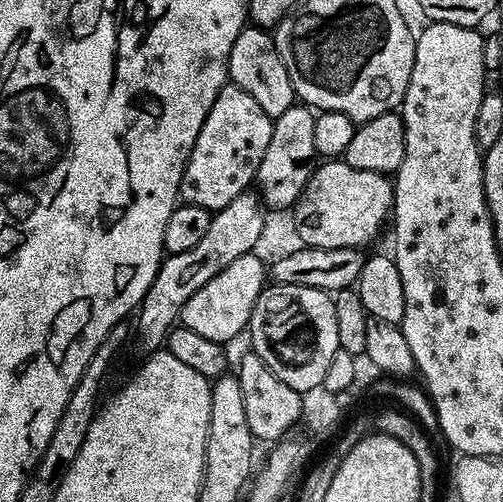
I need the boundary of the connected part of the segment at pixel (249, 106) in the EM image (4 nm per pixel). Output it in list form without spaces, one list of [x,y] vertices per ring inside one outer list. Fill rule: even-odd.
[[[227,82],[225,87],[216,93],[216,101],[212,101],[212,109],[208,109],[208,117],[204,117],[204,125],[200,125],[200,133],[196,137],[196,145],[192,145],[192,153],[188,157],[188,165],[184,169],[182,184],[178,186],[178,194],[182,203],[200,205],[210,212],[224,209],[236,197],[240,197],[255,182],[260,161],[264,161],[264,149],[268,149],[268,140],[272,138],[271,115],[264,113],[260,105],[250,94],[244,93],[234,83]]]

